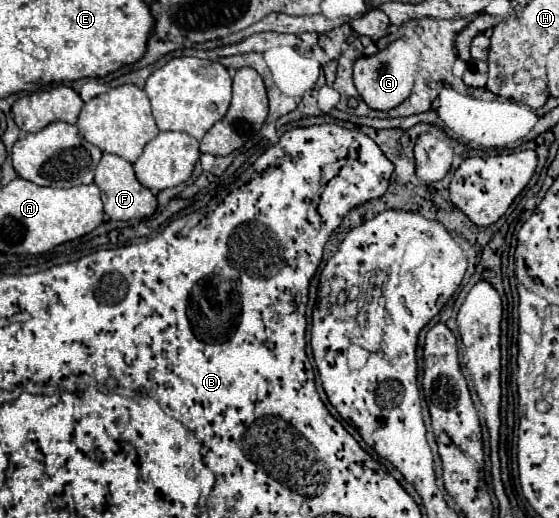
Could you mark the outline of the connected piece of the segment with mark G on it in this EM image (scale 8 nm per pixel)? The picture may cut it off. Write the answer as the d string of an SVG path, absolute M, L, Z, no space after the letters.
M400 38L374 56L358 58L353 66L353 81L362 100L374 110L390 110L402 104L410 96L414 84L414 62L406 60L406 40Z

